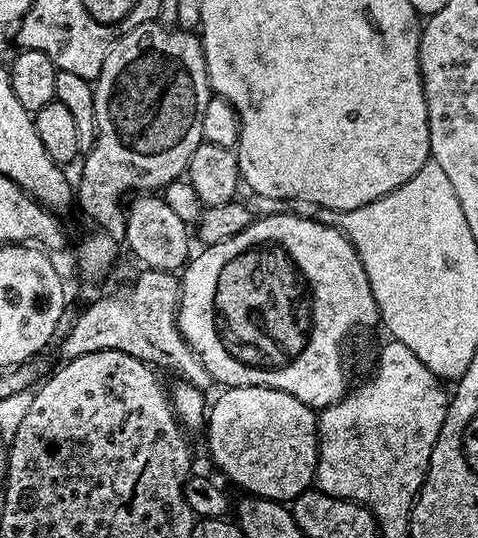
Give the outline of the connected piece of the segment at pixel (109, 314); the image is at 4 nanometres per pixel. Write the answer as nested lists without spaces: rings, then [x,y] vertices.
[[[144,268],[140,272],[132,286],[125,288],[124,294],[108,294],[90,303],[77,316],[68,335],[59,339],[61,359],[86,356],[90,352],[117,350],[147,362],[153,368],[165,366],[177,374],[175,377],[179,381],[189,382],[207,391],[213,385],[210,372],[206,372],[206,364],[202,364],[194,348],[190,348],[182,336],[180,325],[176,323],[176,313],[180,307],[180,278],[170,271]]]

